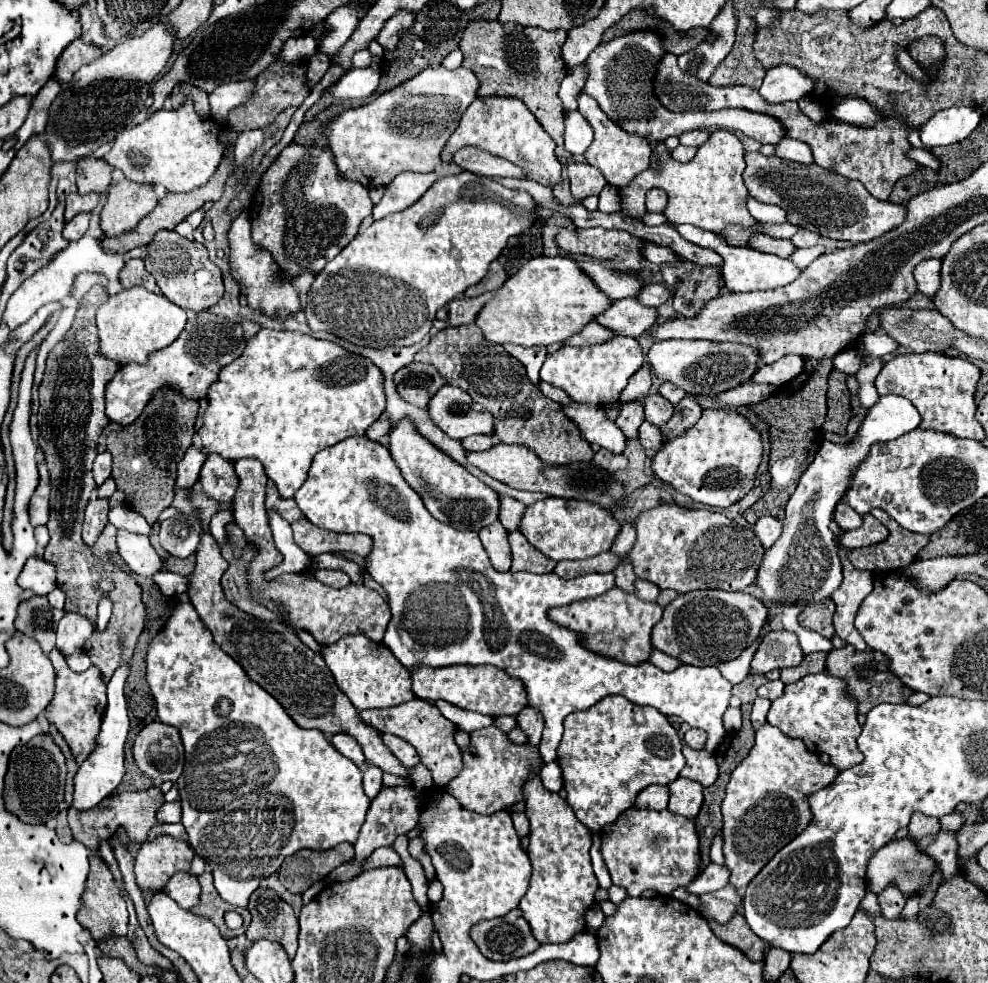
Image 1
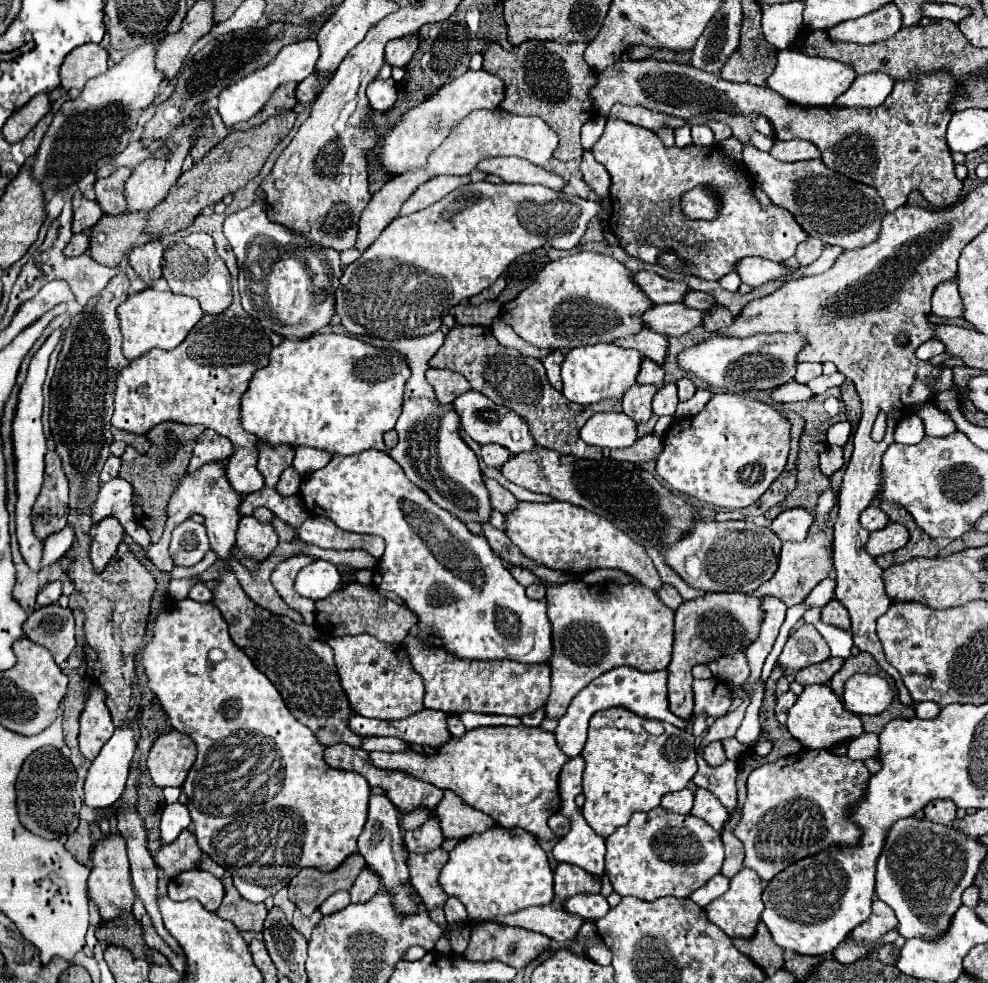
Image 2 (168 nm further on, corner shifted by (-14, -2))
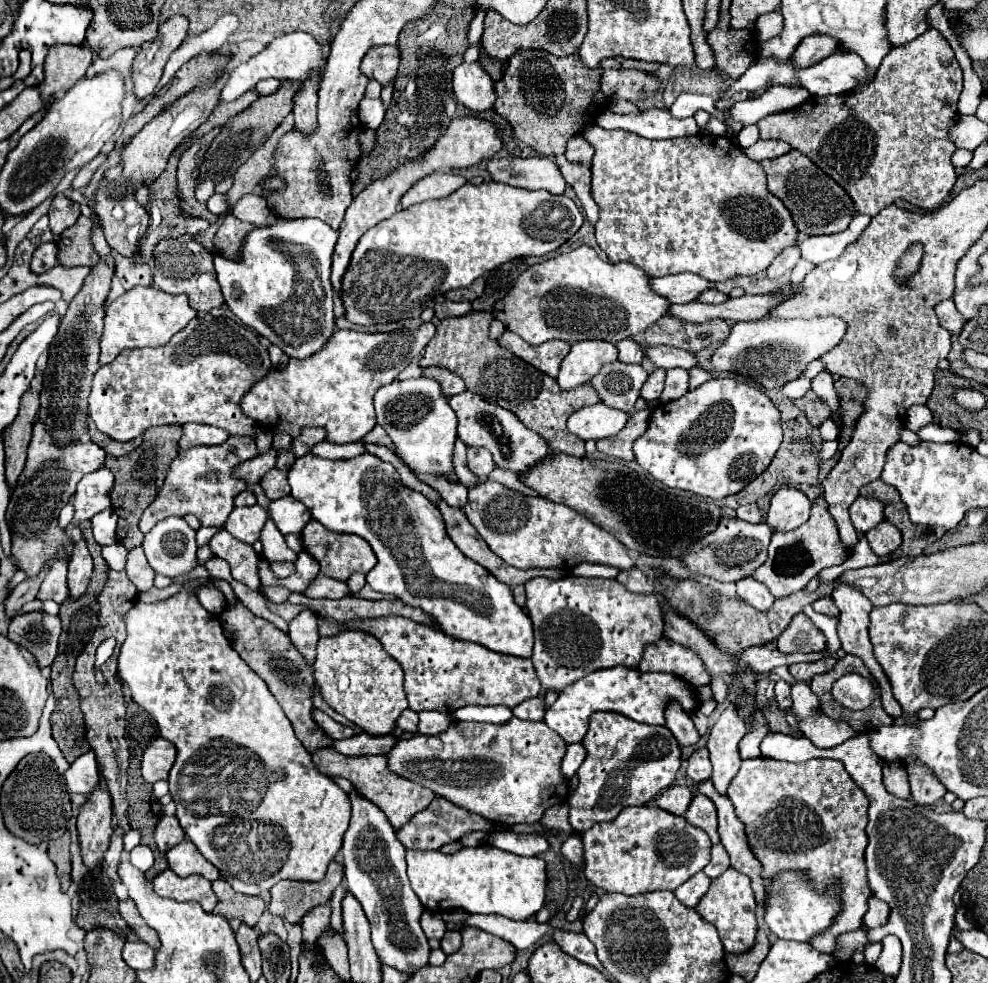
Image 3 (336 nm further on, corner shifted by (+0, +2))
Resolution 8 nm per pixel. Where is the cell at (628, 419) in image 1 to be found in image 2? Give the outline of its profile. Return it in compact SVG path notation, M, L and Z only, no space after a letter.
M632 385L632 389L624 395L622 411L636 423L646 423L652 417L652 397L656 387L652 385Z

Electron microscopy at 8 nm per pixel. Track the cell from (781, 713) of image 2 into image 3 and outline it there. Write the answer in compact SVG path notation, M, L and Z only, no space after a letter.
M780 679L780 681L776 683L776 703L778 703L782 709L790 709L790 705L792 705L790 685L788 685L784 679Z

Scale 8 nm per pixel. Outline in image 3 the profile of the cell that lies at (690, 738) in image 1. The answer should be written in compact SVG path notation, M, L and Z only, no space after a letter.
M702 747L702 749L694 751L688 759L688 777L694 783L702 783L702 781L710 779L710 775L712 775L712 765L710 765L706 747Z

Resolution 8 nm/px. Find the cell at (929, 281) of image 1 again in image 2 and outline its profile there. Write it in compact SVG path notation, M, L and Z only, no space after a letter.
M954 279L940 283L932 295L932 313L940 317L962 317L962 299Z

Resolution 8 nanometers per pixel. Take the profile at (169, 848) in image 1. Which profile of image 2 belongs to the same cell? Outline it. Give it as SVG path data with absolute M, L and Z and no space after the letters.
M182 831L176 841L164 845L156 855L154 861L158 869L168 877L176 877L188 869L196 869L200 863L202 851L196 843L196 837L190 831Z

